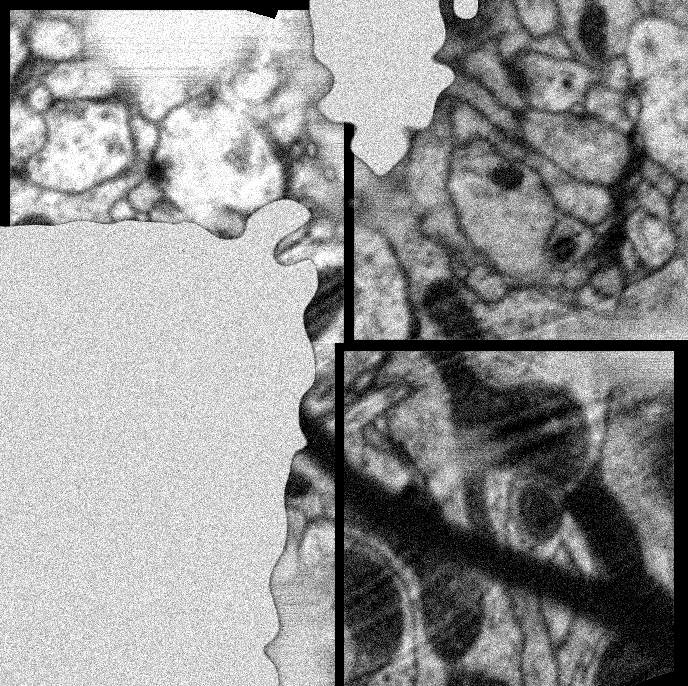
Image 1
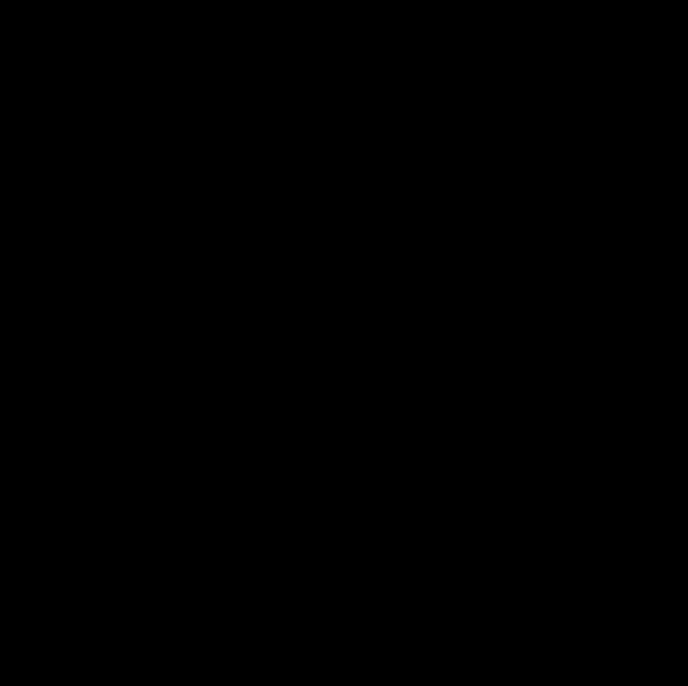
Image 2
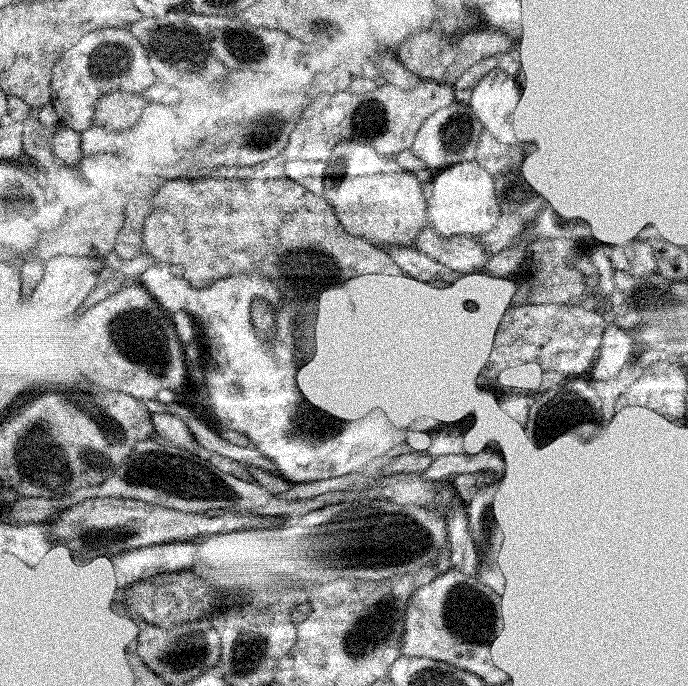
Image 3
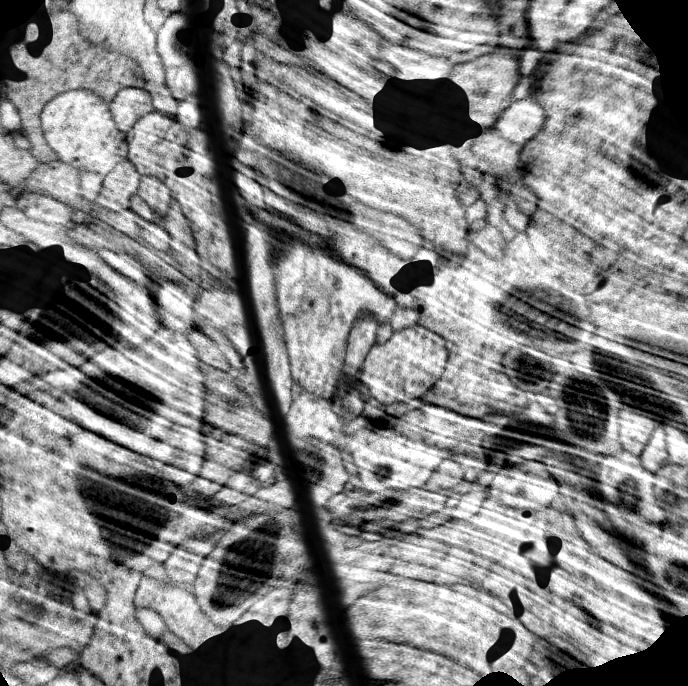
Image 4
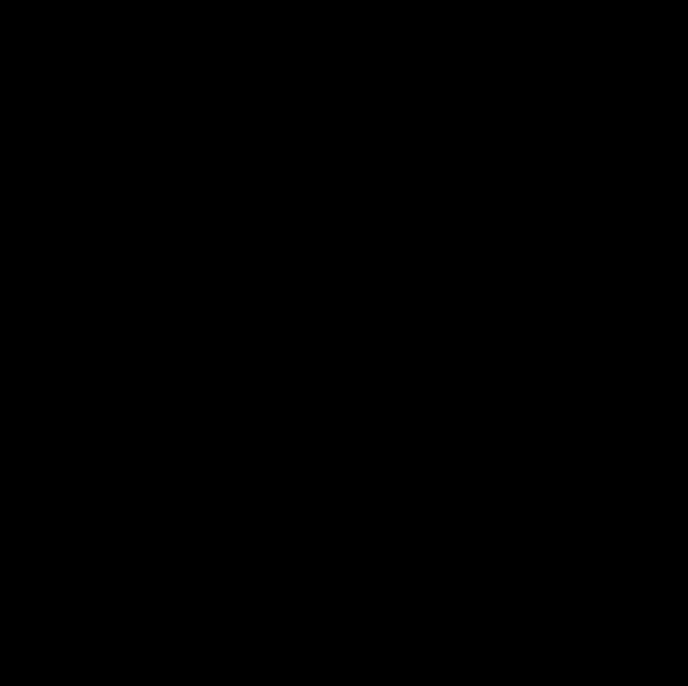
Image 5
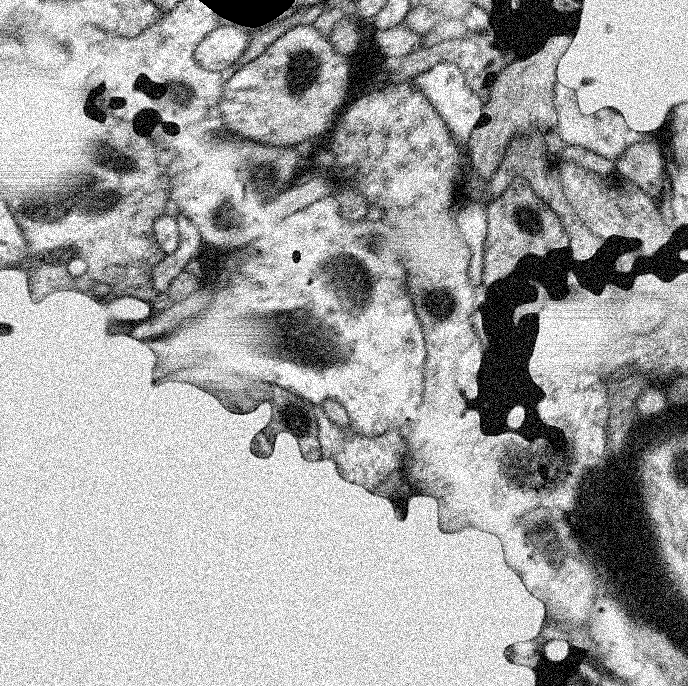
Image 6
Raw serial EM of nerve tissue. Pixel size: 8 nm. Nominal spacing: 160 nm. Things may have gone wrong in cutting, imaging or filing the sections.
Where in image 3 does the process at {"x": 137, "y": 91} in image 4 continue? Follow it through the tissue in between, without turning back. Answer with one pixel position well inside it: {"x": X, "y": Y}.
{"x": 3, "y": 296}

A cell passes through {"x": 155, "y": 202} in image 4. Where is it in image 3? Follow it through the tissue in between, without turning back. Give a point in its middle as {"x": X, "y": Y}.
{"x": 126, "y": 342}

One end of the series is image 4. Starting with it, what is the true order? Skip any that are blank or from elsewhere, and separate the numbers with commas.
4, 1, 6, 3

